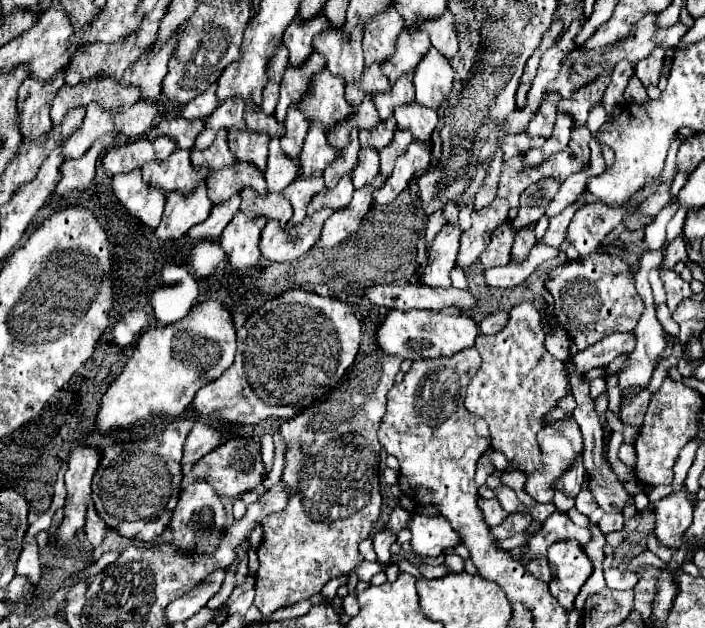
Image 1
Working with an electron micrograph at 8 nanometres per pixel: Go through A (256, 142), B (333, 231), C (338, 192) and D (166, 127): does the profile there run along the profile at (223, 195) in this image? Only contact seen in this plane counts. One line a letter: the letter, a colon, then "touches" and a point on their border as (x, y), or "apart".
A: touches (252, 165)
B: apart
C: apart
D: apart

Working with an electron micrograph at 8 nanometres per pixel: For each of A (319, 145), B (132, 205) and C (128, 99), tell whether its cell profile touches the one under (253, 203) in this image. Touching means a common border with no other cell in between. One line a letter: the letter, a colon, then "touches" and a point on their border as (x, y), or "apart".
A: apart
B: apart
C: apart

